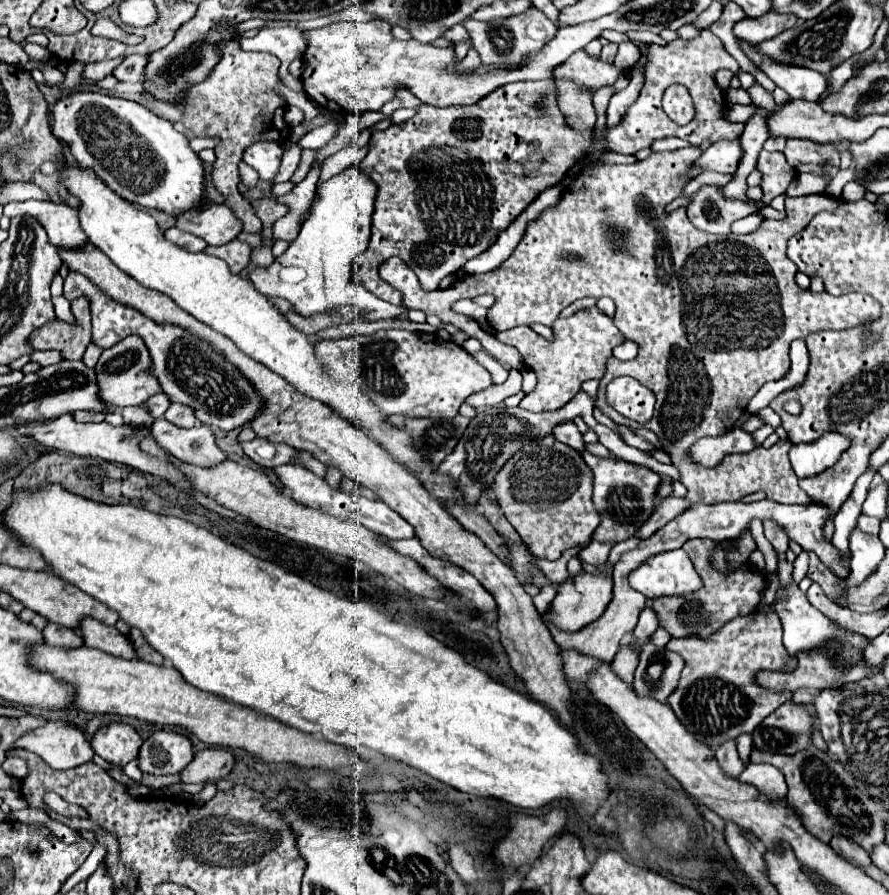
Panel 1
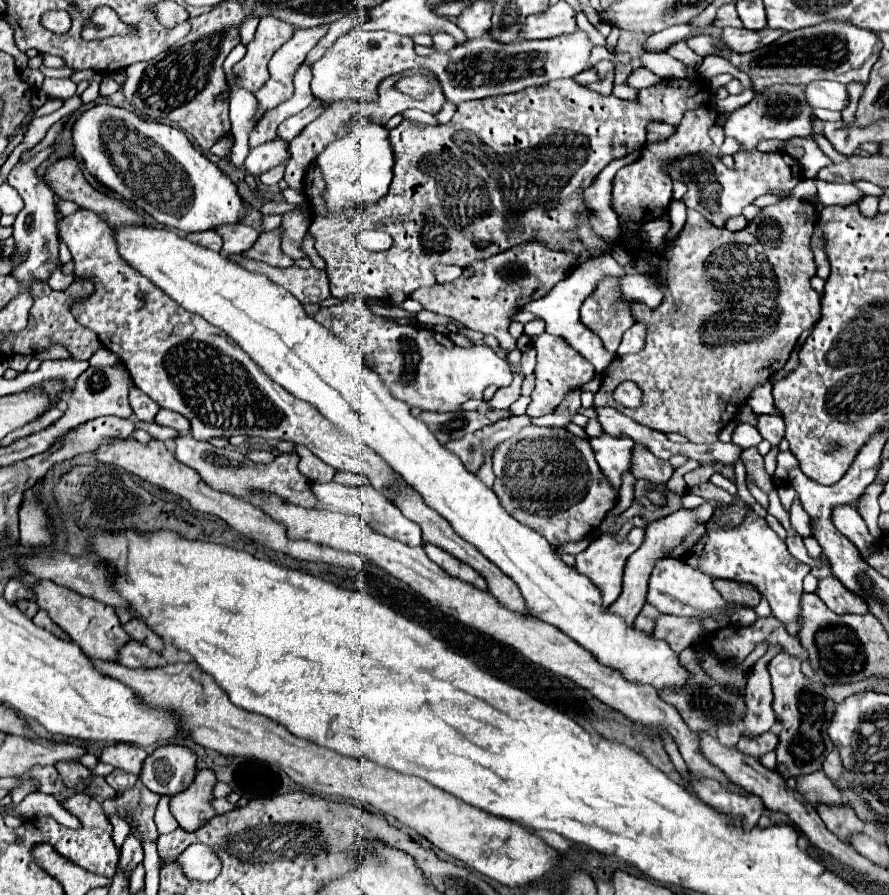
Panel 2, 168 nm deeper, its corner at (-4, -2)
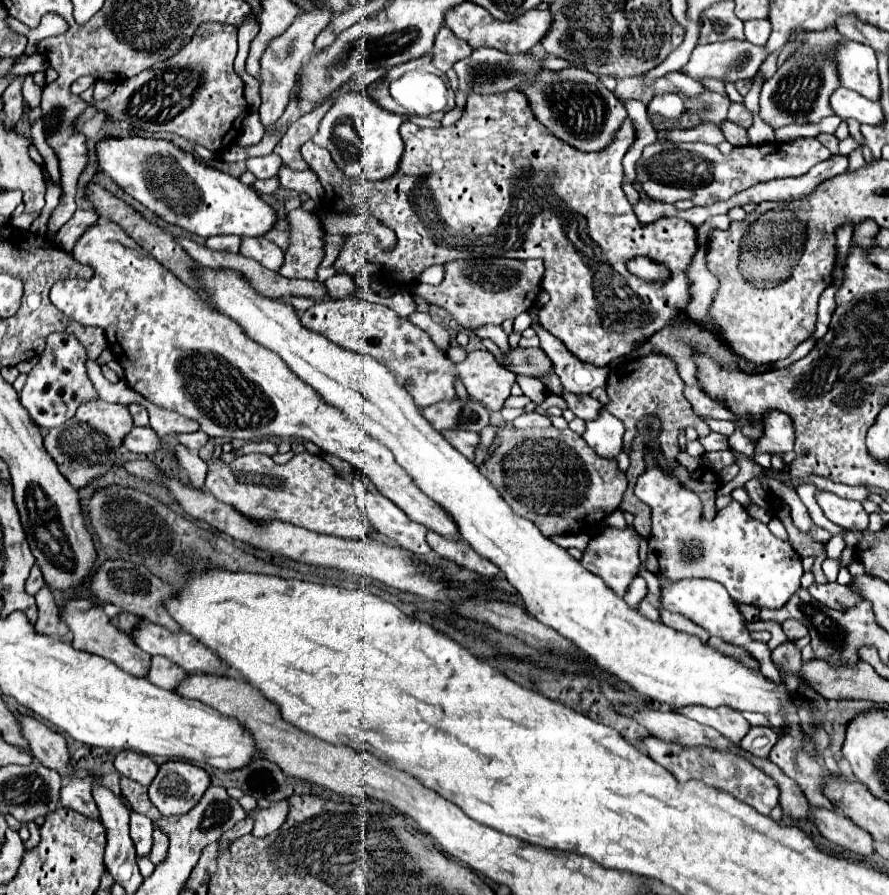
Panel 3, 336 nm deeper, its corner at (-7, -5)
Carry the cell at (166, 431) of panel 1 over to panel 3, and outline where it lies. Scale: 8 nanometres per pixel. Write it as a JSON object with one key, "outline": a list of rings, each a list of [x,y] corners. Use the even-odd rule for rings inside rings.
{"outline":[[[308,451],[294,455],[284,465],[274,463],[272,457],[264,453],[238,457],[230,465],[212,461],[206,477],[206,491],[212,491],[218,501],[232,505],[238,513],[256,523],[278,519],[342,539],[364,539],[372,533],[372,525],[360,515],[356,499],[352,499],[352,483],[344,481],[322,457]]]}

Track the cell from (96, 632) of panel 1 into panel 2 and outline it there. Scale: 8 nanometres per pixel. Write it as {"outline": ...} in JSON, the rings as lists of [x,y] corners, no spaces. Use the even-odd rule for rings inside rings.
{"outline":[[[129,640],[119,648],[117,662],[121,662],[123,666],[129,666],[129,668],[157,668],[157,666],[167,664],[161,654],[153,652],[151,648],[147,648],[141,642],[135,642],[135,640]]]}

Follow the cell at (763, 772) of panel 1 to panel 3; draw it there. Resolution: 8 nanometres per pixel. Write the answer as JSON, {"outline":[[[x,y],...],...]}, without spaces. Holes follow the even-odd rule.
{"outline":[[[682,579],[682,581],[676,581],[676,583],[666,581],[666,583],[662,583],[662,605],[664,605],[664,609],[668,609],[672,613],[680,613],[680,615],[688,617],[690,621],[694,621],[696,625],[706,629],[710,635],[722,637],[724,641],[728,641],[732,645],[744,647],[752,657],[756,657],[760,661],[762,673],[768,679],[774,679],[774,681],[782,679],[780,671],[776,671],[776,667],[770,659],[772,651],[768,649],[766,643],[756,641],[756,639],[750,637],[750,631],[746,627],[746,621],[744,621],[742,613],[738,611],[736,603],[732,601],[728,591],[720,583],[710,581],[710,579]]]}

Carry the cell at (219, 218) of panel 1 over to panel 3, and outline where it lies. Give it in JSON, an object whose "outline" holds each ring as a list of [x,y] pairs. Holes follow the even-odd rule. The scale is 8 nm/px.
{"outline":[[[242,237],[240,255],[256,259],[270,271],[278,271],[284,263],[284,251],[264,237]]]}

